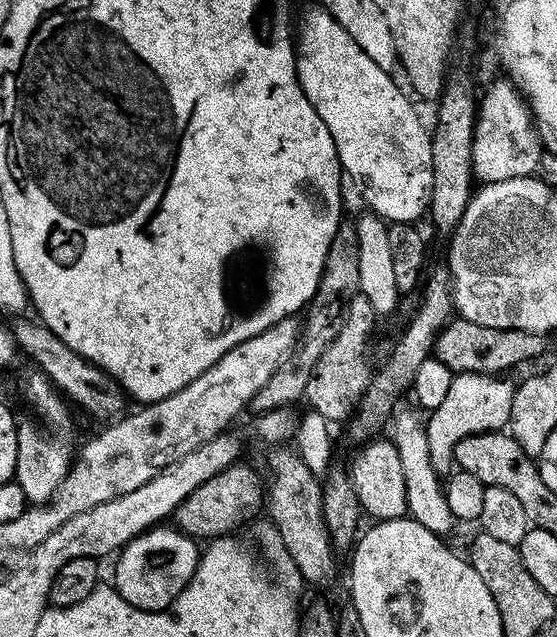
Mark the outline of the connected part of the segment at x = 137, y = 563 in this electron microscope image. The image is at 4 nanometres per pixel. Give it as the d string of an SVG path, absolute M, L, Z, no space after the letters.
M160 524L137 535L118 551L115 562L113 589L123 599L139 610L162 611L174 604L179 593L189 584L199 564L201 555L196 539L178 528Z

